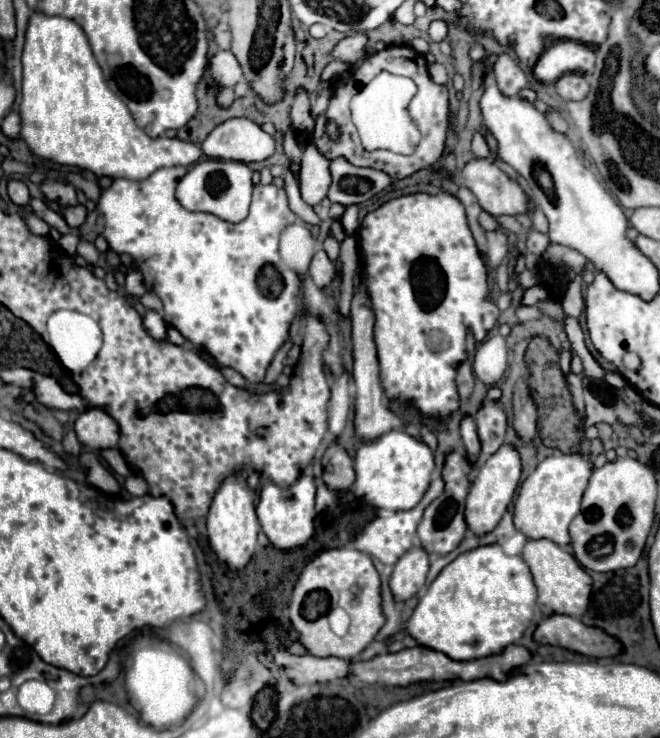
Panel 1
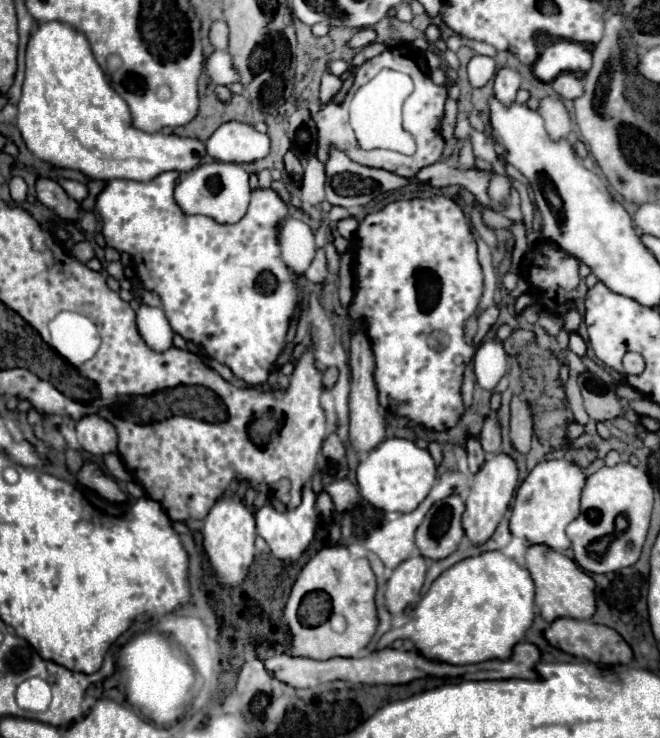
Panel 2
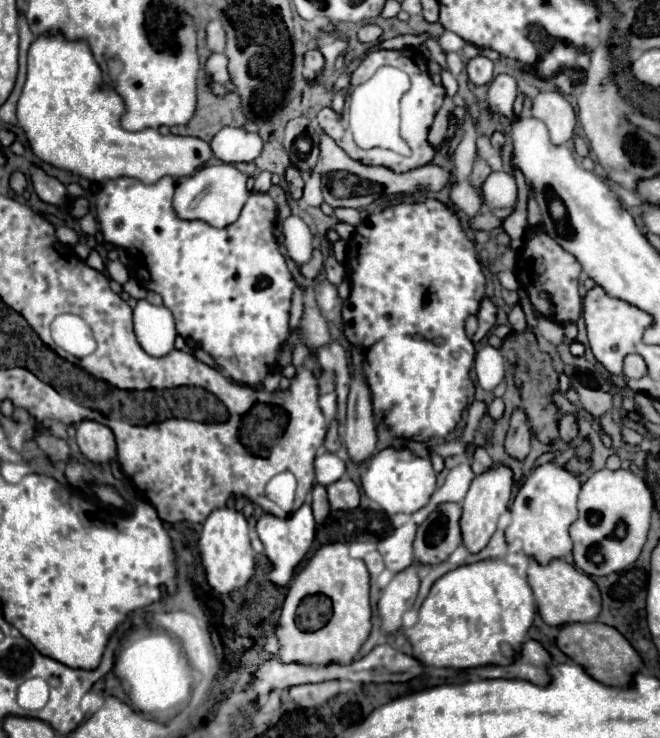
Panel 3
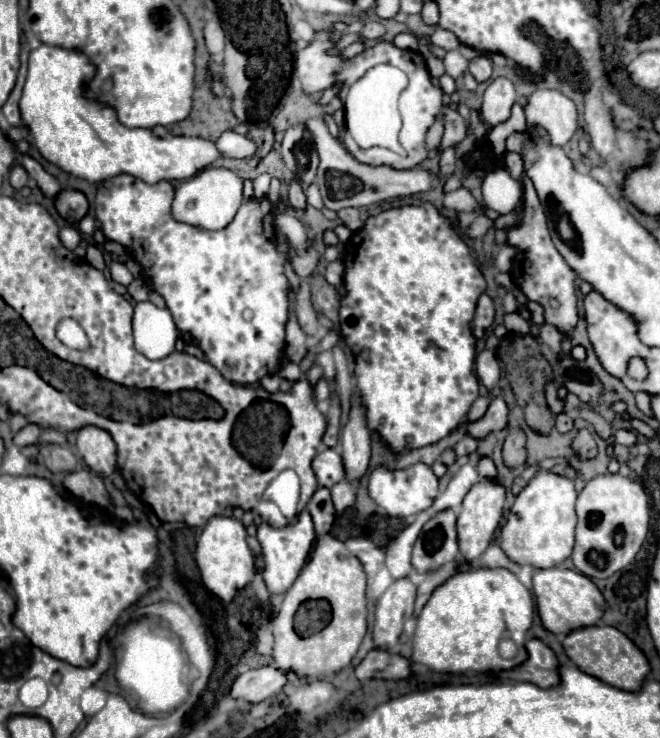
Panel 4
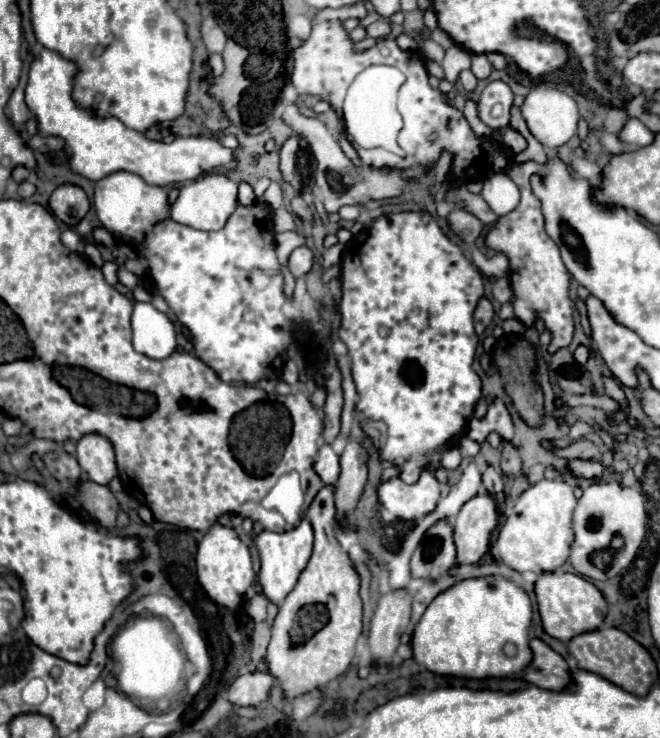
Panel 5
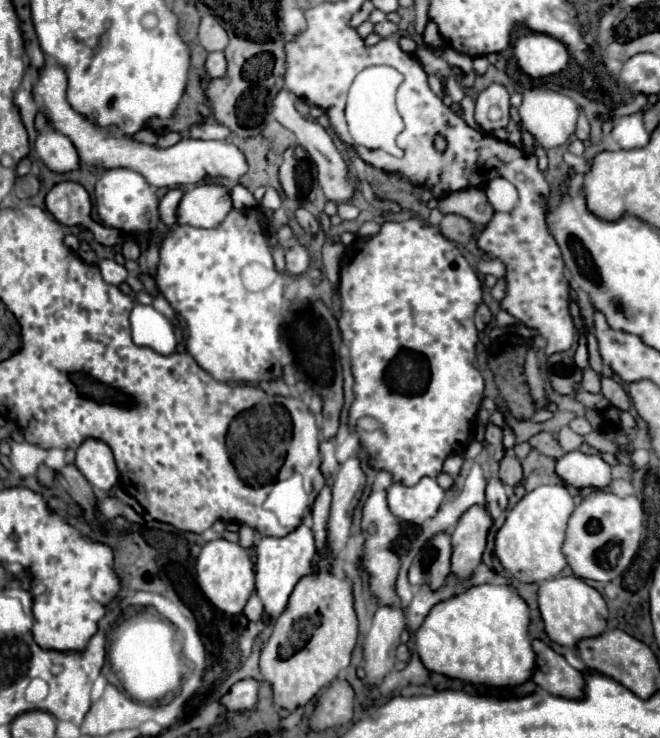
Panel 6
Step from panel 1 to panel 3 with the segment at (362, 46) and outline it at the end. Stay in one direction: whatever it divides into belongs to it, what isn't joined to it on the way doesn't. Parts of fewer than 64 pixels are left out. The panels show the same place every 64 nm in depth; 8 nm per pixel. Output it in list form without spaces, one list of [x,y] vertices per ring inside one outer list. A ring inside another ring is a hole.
[[[364,24],[358,28],[358,40],[360,42],[376,42],[380,38],[382,30],[376,24]]]

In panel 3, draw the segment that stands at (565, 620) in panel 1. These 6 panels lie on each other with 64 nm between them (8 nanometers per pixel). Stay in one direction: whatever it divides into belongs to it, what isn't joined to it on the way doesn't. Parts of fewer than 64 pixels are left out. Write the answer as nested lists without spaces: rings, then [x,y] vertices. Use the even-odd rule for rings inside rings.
[[[572,622],[562,624],[558,628],[556,646],[570,656],[574,662],[584,666],[584,670],[610,686],[628,686],[632,680],[632,674],[642,666],[642,660],[638,652],[630,646],[630,642],[612,626],[600,624],[600,622]]]

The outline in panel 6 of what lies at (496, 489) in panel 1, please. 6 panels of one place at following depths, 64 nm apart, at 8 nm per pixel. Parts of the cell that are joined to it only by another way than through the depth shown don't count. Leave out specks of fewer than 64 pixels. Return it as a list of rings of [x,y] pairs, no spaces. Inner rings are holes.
[[[484,504],[470,506],[458,520],[452,532],[452,572],[466,578],[482,562],[486,536],[492,526],[492,516]]]

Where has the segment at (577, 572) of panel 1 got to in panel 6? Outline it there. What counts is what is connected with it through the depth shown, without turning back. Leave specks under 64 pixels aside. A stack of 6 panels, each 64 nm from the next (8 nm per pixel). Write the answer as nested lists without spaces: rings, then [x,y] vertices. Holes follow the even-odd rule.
[[[556,576],[552,580],[540,582],[538,606],[548,638],[560,646],[576,648],[578,640],[588,636],[598,636],[606,628],[606,618],[608,618],[606,600],[596,588],[588,586],[578,576]]]

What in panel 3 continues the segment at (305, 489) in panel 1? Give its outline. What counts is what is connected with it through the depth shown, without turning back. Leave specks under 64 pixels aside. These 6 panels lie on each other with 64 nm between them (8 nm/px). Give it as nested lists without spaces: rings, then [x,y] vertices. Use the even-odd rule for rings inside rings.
[[[304,502],[296,512],[292,512],[286,518],[278,518],[274,514],[264,512],[258,522],[256,522],[256,532],[260,536],[260,540],[264,542],[264,552],[270,558],[274,570],[270,572],[270,582],[274,582],[276,586],[286,586],[292,578],[294,568],[298,566],[298,562],[306,556],[308,548],[314,542],[314,534],[316,534],[316,520],[312,514],[312,506],[310,502]]]

